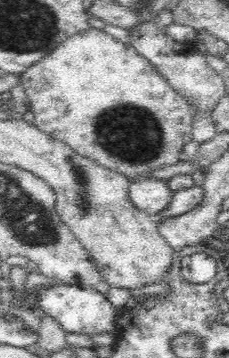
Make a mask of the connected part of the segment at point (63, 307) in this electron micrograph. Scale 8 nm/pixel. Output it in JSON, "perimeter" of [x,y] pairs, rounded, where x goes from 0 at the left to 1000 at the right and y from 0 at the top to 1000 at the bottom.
{"perimeter":[[[262,788],[210,793],[140,838],[162,835],[183,877],[236,888],[288,927],[323,927],[323,933],[406,939],[445,927],[498,927],[511,888],[524,885],[459,821],[410,807],[358,804],[341,793],[288,796]]]}

